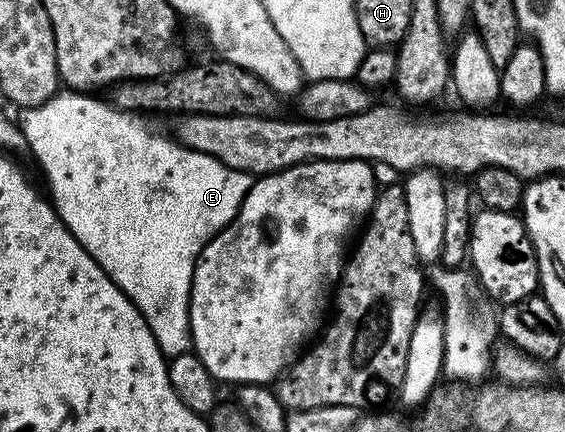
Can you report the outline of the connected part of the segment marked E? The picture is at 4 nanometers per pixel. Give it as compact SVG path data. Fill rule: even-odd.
M59 91L36 107L21 110L17 114L16 120L22 129L28 153L31 153L38 160L38 165L42 168L47 183L50 184L48 197L54 208L58 210L58 218L66 224L70 234L86 248L88 255L92 255L94 262L109 275L112 283L116 283L116 287L120 287L120 291L124 291L124 295L129 301L141 311L142 318L148 323L163 357L171 359L180 356L181 353L191 352L192 349L190 340L190 288L192 287L194 268L198 262L198 257L202 254L202 249L206 244L234 220L246 193L250 190L252 177L249 173L241 173L224 163L220 163L212 155L204 155L200 151L192 151L188 147L184 147L174 140L173 136L161 137L160 134L153 133L146 126L147 118L145 116L115 109L105 100L102 100L103 102L97 101L94 97L97 96L87 95L82 91Z

